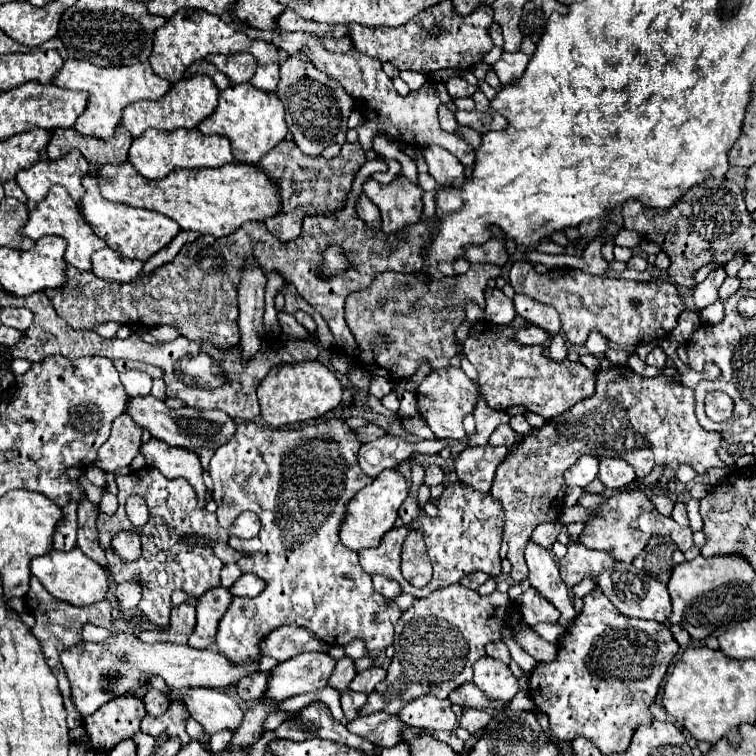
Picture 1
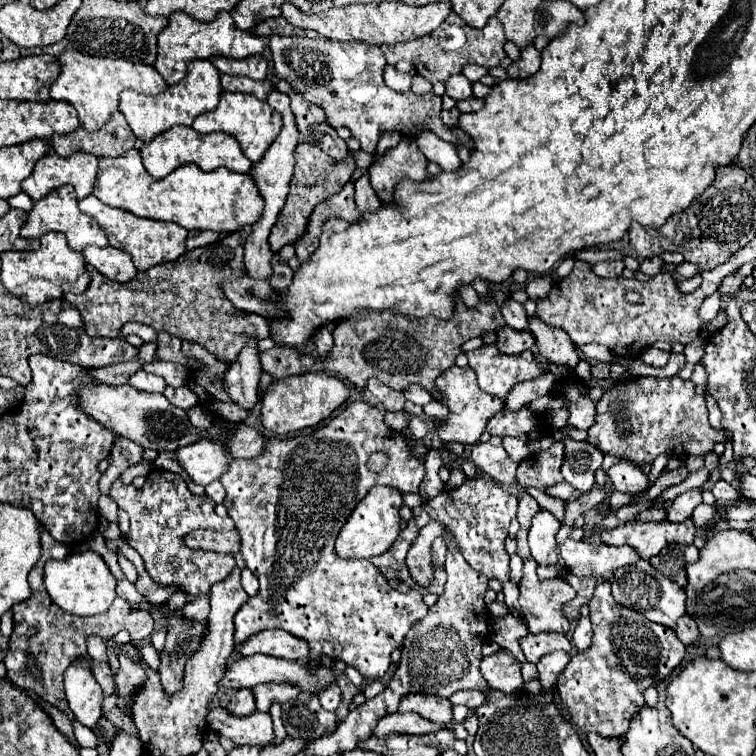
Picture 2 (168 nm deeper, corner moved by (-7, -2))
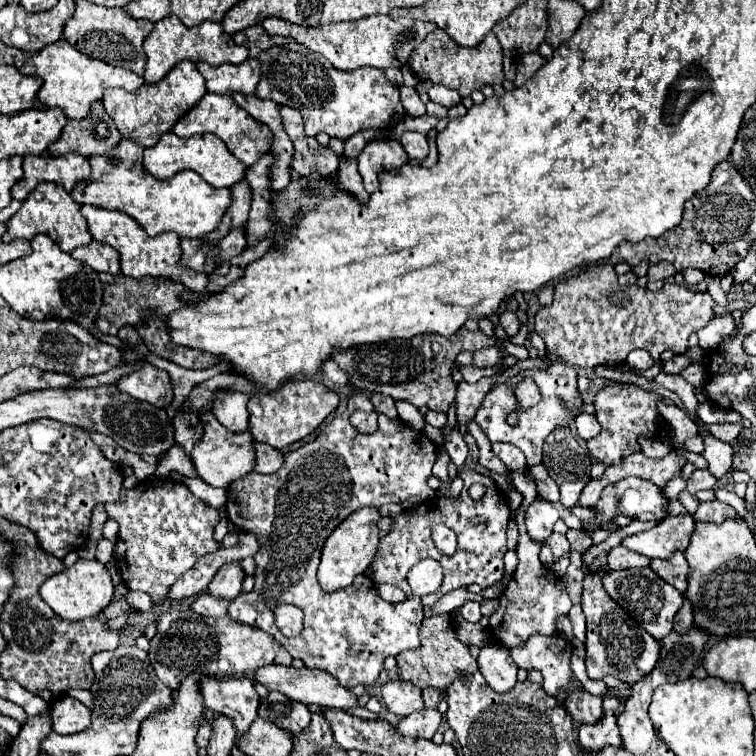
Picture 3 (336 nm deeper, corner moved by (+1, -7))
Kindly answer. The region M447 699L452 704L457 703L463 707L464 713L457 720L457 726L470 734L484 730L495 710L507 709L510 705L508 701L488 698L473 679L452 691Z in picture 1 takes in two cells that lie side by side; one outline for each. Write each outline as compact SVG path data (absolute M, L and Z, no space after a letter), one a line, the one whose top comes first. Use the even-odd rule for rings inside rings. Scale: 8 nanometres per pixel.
M473 679L452 691L447 699L449 699L449 702L452 704L457 703L461 705L463 709L475 708L491 713L495 712L495 710L507 709L506 707L510 705L508 701L488 698L488 696L476 686L476 682Z
M471 708L464 709L463 711L464 713L457 720L457 726L466 729L470 734L484 730L489 719L493 717L491 712L481 709Z

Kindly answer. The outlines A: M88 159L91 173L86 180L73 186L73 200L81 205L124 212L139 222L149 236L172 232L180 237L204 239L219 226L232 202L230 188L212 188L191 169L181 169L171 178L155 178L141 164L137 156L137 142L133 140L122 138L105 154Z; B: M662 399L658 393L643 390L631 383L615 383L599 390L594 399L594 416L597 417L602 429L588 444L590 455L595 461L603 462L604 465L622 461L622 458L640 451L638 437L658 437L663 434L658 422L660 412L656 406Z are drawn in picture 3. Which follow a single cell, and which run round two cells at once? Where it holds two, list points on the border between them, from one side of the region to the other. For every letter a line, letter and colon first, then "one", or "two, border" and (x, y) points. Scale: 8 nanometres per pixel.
A: one
B: one

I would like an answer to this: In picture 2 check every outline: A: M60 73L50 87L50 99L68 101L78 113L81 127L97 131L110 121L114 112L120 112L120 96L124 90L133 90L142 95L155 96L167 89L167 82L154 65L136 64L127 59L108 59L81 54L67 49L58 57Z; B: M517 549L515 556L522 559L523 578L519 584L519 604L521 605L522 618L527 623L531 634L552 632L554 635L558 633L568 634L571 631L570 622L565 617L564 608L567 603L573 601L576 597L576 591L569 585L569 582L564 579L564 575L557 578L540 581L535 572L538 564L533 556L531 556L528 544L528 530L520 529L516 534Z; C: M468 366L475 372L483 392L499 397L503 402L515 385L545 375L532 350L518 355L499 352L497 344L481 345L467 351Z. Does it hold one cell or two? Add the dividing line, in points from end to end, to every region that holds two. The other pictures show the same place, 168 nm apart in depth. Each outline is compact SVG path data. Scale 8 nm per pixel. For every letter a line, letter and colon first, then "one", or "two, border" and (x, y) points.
A: one
B: one
C: one

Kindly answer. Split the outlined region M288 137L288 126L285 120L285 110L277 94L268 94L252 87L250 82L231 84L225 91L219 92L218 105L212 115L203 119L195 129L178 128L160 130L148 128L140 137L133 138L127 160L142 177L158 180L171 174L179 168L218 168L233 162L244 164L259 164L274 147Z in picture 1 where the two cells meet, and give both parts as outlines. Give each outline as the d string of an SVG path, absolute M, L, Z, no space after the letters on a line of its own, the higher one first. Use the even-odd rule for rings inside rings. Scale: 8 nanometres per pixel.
M250 82L231 84L225 91L219 92L218 105L212 115L203 119L197 126L203 135L220 135L227 137L231 144L235 162L244 164L259 164L260 159L266 156L274 147L288 137L288 126L285 120L285 110L277 94L268 94L252 87Z
M148 128L140 137L133 138L127 160L142 177L158 180L179 168L218 168L235 162L230 141L220 135L203 135L197 128L160 130Z

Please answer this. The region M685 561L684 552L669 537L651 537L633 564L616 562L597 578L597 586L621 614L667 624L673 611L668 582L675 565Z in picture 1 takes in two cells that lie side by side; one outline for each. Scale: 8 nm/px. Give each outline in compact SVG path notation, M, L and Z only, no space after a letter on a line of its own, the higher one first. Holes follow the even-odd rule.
M651 537L644 551L634 559L636 569L660 583L668 584L675 565L685 561L684 552L669 537Z
M616 562L612 567L603 571L597 578L597 586L608 597L616 610L621 614L636 619L645 619L649 622L667 624L673 611L670 592L665 583L648 576L648 574L636 569L634 564Z

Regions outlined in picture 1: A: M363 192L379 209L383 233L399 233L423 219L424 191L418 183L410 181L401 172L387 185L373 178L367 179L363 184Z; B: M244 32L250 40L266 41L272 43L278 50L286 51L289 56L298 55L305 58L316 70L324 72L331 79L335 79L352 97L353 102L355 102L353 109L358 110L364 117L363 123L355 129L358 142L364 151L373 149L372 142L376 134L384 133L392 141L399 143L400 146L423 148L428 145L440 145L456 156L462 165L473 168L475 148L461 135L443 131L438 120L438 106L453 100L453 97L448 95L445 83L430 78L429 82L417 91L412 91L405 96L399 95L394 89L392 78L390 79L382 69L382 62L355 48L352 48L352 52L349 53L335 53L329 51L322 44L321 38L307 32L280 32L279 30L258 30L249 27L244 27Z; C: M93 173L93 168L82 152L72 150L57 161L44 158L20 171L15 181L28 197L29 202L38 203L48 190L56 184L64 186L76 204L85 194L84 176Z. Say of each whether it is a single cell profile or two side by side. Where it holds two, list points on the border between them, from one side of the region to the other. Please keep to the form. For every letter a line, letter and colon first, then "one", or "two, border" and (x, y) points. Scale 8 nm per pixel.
A: one
B: one
C: one

